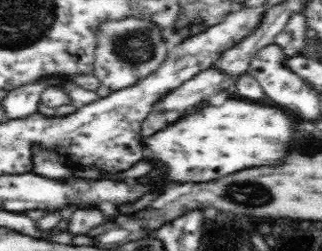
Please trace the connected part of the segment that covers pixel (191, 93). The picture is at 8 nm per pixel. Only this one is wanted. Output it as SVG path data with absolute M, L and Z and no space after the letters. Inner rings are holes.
M210 67L200 71L200 74L194 75L190 80L184 81L182 86L174 89L174 92L166 94L160 102L154 104L154 110L182 112L206 98L212 98L218 92L232 90L236 80L236 77L226 77L224 73L218 73L214 67Z

